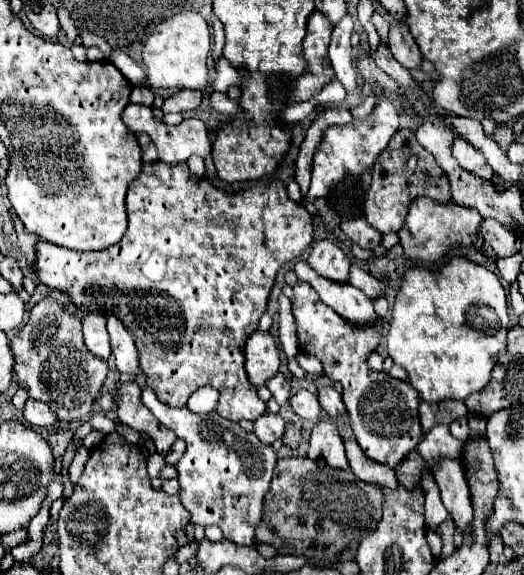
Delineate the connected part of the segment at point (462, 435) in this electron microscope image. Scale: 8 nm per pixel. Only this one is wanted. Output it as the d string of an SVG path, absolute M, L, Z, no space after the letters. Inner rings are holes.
M468 417L458 419L449 426L452 436L460 441L466 441L468 439Z

